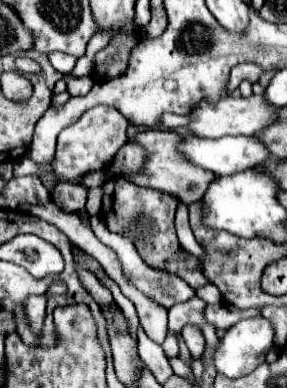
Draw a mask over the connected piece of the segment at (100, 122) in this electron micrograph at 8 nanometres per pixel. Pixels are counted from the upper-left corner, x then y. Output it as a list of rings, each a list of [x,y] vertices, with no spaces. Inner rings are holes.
[[[95,106],[83,112],[77,122],[63,128],[63,132],[59,132],[57,136],[57,152],[53,158],[53,174],[57,176],[57,180],[75,184],[87,172],[105,170],[117,150],[127,142],[127,128],[129,122],[109,106]]]

